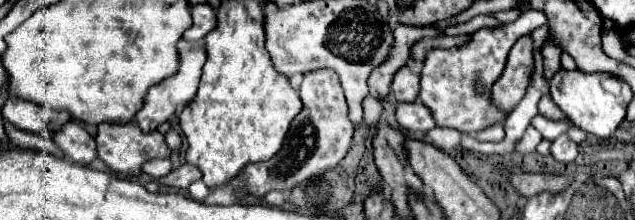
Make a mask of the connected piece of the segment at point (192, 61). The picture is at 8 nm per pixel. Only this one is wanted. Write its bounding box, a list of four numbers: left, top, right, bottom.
[134,47,206,133]

